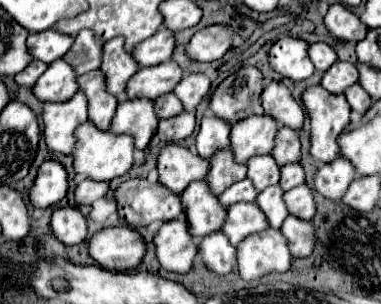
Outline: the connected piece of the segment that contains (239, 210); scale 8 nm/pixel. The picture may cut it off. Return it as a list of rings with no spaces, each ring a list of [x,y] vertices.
[[[238,203],[226,209],[226,219],[222,225],[222,233],[226,233],[232,245],[238,245],[246,235],[264,231],[268,221],[256,203]]]

